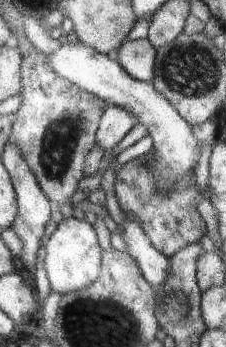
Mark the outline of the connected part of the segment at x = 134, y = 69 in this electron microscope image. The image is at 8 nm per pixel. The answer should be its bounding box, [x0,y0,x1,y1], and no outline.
[115,38,156,83]

